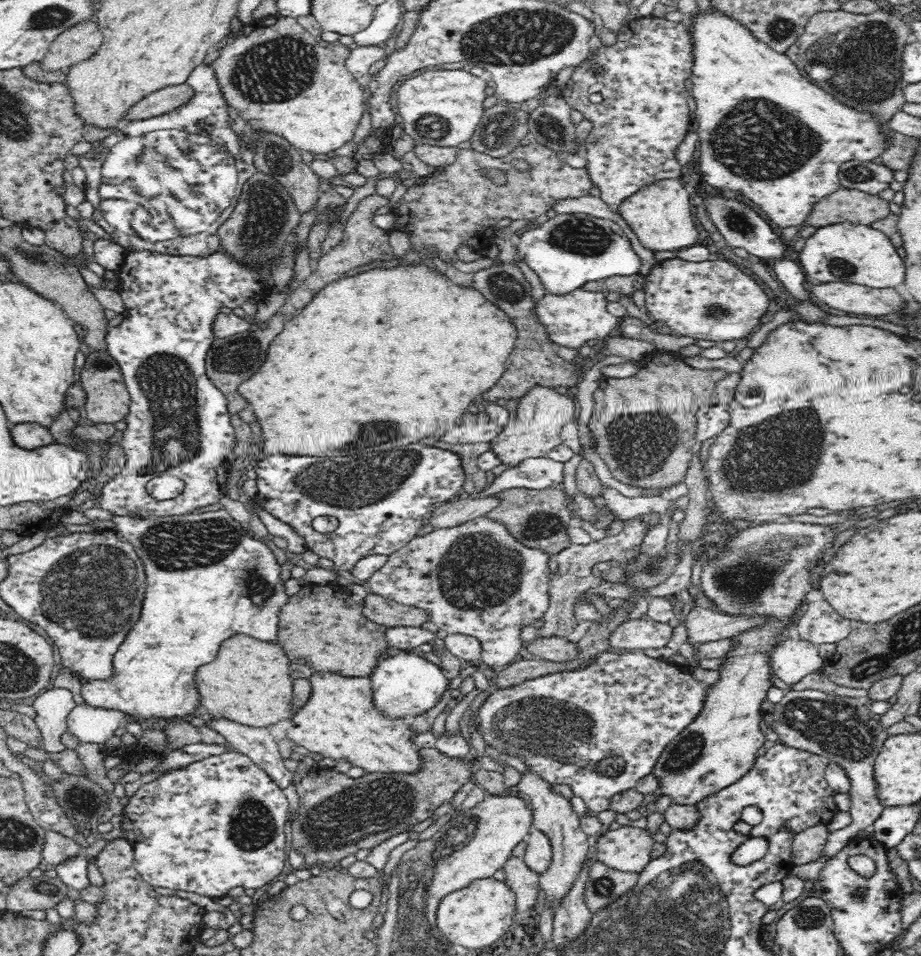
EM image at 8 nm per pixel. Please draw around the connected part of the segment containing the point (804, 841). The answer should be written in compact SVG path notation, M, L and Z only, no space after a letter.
M816 824L804 830L794 842L792 859L796 866L808 864L820 858L825 852L826 844L831 838L827 824Z

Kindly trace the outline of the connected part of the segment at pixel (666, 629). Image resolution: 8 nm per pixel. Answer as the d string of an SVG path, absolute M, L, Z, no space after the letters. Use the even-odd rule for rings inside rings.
M647 615L638 620L626 620L612 634L616 651L642 652L673 646L674 628L669 623L652 621Z

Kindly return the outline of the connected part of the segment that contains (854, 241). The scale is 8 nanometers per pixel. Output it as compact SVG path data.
M838 223L818 227L816 232L806 239L805 246L800 252L799 263L805 274L820 285L828 284L857 284L869 289L894 288L904 280L905 266L903 259L896 253L896 247L888 237L871 226L852 223Z

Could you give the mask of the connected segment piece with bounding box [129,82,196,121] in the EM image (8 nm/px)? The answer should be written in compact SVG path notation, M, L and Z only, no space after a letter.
M188 82L162 87L150 93L131 110L129 121L146 120L146 118L170 113L171 110L190 102L194 96L196 90Z

